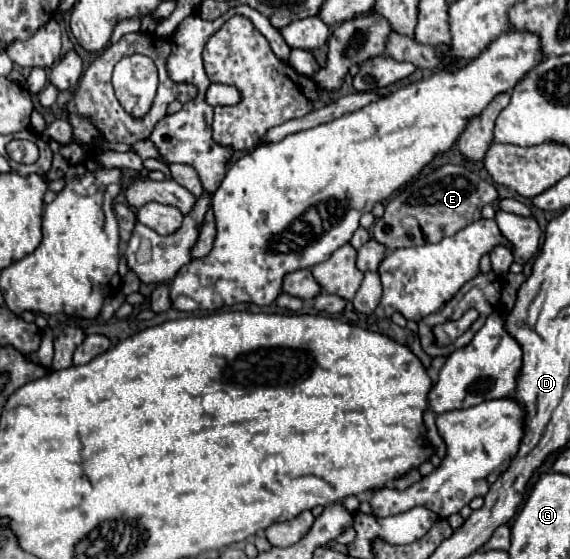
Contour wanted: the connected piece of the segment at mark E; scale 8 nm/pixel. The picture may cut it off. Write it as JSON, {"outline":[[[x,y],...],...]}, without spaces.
{"outline":[[[444,165],[428,175],[416,177],[386,205],[384,217],[374,223],[374,239],[384,243],[390,251],[400,247],[414,247],[442,241],[460,229],[480,219],[484,205],[498,199],[496,189],[462,165]]]}

